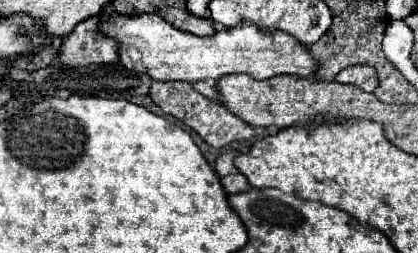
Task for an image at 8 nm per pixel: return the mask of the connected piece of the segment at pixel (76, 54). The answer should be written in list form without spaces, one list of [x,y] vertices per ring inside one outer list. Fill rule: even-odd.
[[[100,16],[80,22],[70,36],[62,40],[58,62],[68,68],[90,64],[114,64],[118,62],[118,42],[108,36],[98,36]]]

